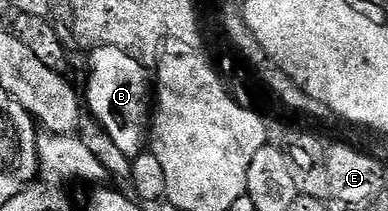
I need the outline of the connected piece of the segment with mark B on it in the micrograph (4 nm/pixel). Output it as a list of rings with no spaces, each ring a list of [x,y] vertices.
[[[104,46],[103,48],[95,47],[94,52],[90,56],[90,77],[86,80],[86,96],[84,92],[84,104],[88,109],[89,115],[95,116],[97,120],[104,126],[104,130],[112,138],[112,142],[116,142],[116,147],[121,150],[123,154],[128,157],[136,157],[141,154],[142,151],[147,147],[148,144],[148,112],[146,116],[146,72],[142,69],[142,64],[137,55],[131,55],[129,52],[124,50],[116,50],[116,46]]]

